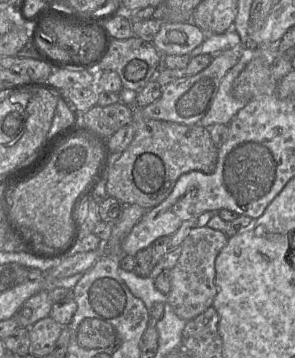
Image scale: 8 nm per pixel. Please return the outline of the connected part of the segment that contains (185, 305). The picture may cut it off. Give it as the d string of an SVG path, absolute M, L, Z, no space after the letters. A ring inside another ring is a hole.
M204 226L191 229L182 242L182 253L171 270L171 289L166 295L179 318L190 321L213 305L217 294L215 260L228 239L225 232Z

